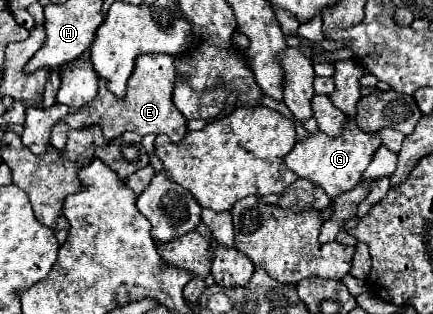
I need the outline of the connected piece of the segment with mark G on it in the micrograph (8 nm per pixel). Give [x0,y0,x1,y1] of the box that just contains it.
[285,119,381,199]

